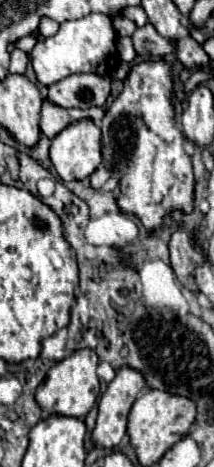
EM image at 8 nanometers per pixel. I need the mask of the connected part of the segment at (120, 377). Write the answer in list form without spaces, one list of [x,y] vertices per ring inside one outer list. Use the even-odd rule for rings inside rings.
[[[120,367],[112,383],[108,383],[106,393],[98,403],[98,419],[92,431],[92,441],[100,447],[116,447],[126,435],[128,413],[138,397],[138,393],[146,389],[146,379],[142,379],[140,371],[132,367]]]

